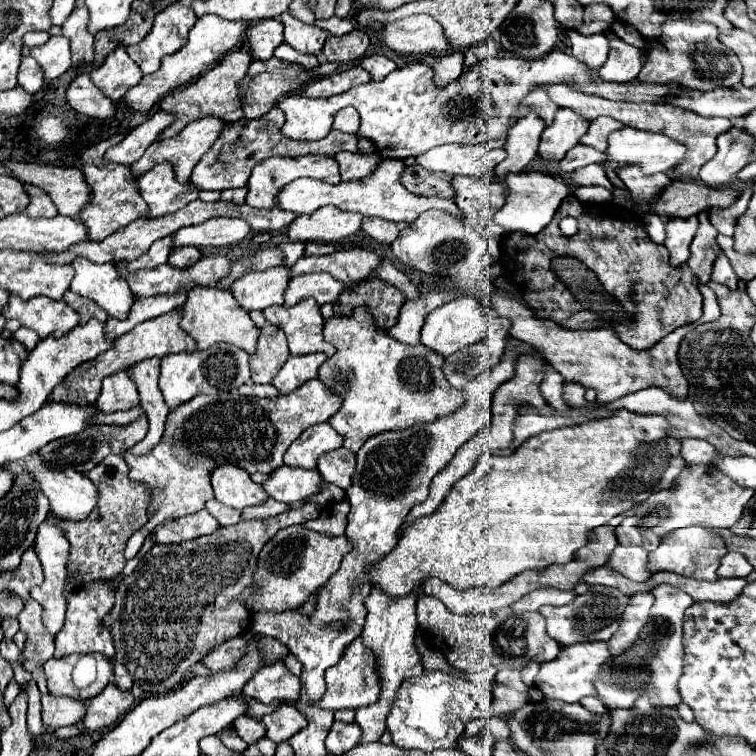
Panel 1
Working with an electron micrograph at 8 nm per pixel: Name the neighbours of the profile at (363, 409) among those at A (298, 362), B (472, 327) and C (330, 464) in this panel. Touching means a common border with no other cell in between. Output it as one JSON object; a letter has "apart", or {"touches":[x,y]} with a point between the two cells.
{"A":{"touches":[320,366]},"B":{"touches":[431,349]},"C":{"touches":[349,450]}}

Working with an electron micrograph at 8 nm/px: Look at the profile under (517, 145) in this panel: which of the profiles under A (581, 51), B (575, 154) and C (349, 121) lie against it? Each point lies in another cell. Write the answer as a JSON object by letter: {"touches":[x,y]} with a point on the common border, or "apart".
{"A":"apart","B":"apart","C":"apart"}

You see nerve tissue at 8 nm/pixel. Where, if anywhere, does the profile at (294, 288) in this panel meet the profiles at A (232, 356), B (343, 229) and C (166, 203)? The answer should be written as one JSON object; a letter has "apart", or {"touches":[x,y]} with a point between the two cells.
{"A":"apart","B":"apart","C":"apart"}

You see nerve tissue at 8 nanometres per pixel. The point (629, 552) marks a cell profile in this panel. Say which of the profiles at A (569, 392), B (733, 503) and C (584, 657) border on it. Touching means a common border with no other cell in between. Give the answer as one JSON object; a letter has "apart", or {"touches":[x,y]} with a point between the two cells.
{"A":"apart","B":{"touches":[633,544]},"C":"apart"}

